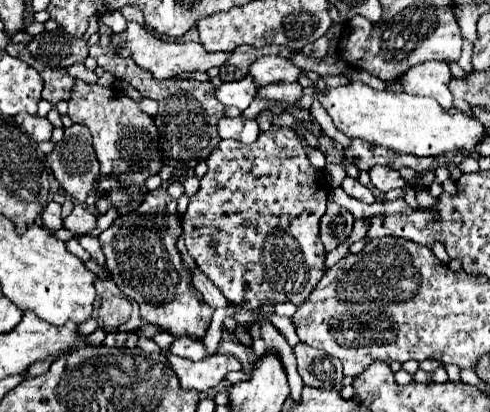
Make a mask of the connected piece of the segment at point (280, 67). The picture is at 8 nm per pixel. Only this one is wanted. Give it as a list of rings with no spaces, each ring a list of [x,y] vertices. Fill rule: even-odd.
[[[279,55],[259,57],[249,67],[249,77],[253,79],[253,83],[257,87],[263,87],[269,83],[279,83],[279,81],[293,83],[293,81],[297,81],[299,73],[301,73],[299,67],[295,67],[289,59],[283,59]]]

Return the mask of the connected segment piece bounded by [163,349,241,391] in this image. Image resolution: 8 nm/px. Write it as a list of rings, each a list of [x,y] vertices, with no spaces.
[[[167,349],[163,351],[171,369],[177,373],[181,387],[183,389],[195,389],[195,391],[205,391],[215,387],[221,379],[225,379],[227,371],[239,371],[241,363],[233,355],[211,355],[201,361],[191,361],[177,357],[169,353]]]

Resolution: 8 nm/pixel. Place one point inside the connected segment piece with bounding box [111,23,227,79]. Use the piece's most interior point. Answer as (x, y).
(163, 58)

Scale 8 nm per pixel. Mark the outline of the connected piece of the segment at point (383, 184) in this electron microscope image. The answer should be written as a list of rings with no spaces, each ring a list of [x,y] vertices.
[[[375,165],[369,169],[369,177],[371,183],[379,189],[379,191],[389,191],[389,189],[403,188],[408,183],[399,175],[399,171],[395,169],[387,169],[381,165]]]

